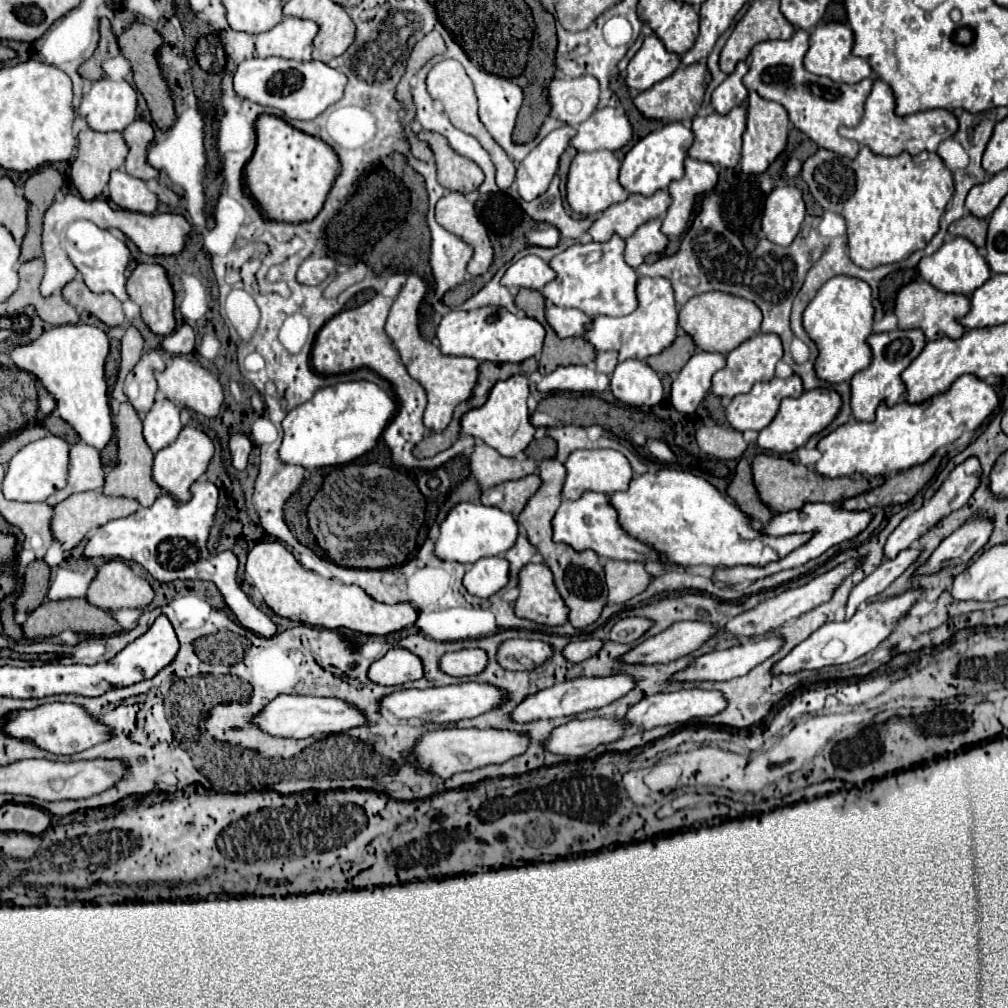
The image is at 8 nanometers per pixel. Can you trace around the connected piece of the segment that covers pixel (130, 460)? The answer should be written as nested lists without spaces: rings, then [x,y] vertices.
[[[122,403],[118,415],[114,417],[114,425],[116,425],[116,437],[118,437],[118,465],[106,475],[104,495],[130,497],[130,499],[136,499],[142,507],[150,507],[160,497],[162,489],[152,479],[154,453],[144,441],[142,421],[130,403]]]

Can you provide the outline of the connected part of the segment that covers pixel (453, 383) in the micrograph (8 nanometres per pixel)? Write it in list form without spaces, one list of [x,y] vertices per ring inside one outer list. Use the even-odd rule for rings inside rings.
[[[416,273],[408,275],[408,281],[400,289],[400,293],[398,293],[398,297],[396,297],[396,301],[390,309],[390,315],[388,315],[384,329],[386,329],[388,337],[392,339],[394,347],[398,349],[402,363],[406,365],[408,373],[418,383],[422,383],[422,387],[426,389],[428,407],[424,411],[424,425],[430,431],[442,431],[442,429],[448,427],[456,405],[466,401],[472,395],[472,389],[476,385],[478,371],[480,371],[480,361],[474,359],[474,357],[444,355],[444,353],[440,353],[438,345],[422,339],[420,329],[418,329],[418,311],[420,311],[420,303],[424,299],[424,295],[428,293],[428,287],[430,285],[420,275],[416,275]]]

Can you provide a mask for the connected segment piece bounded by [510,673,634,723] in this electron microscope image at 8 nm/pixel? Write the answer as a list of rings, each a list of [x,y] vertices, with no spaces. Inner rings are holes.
[[[616,673],[610,677],[602,677],[602,679],[572,679],[572,681],[564,681],[564,683],[556,683],[544,691],[538,691],[534,695],[528,695],[522,703],[516,705],[516,709],[512,711],[512,721],[514,723],[530,723],[530,721],[538,721],[538,719],[556,719],[556,717],[572,717],[576,713],[588,711],[588,709],[600,709],[616,699],[620,699],[622,695],[626,695],[630,689],[634,687],[634,681],[628,675]]]

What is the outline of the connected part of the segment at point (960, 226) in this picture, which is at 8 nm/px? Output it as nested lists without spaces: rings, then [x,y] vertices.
[[[966,215],[966,217],[958,219],[958,221],[954,221],[952,227],[950,227],[950,235],[966,237],[978,249],[982,249],[986,245],[986,231],[988,231],[988,221],[976,217],[976,215]]]

